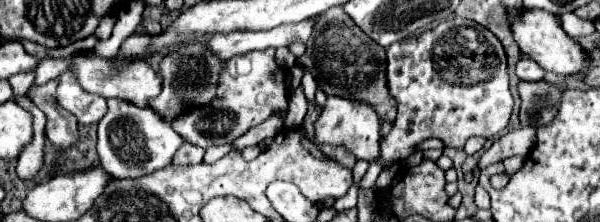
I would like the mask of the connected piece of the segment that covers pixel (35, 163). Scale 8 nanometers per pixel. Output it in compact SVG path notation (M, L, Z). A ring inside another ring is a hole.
M27 96L17 98L25 108L29 108L29 112L33 114L33 140L31 144L21 152L19 160L17 160L17 176L21 180L33 180L37 178L37 174L43 168L43 146L45 146L45 118L41 114L39 108L35 108L35 104L31 104L31 100L27 100Z

